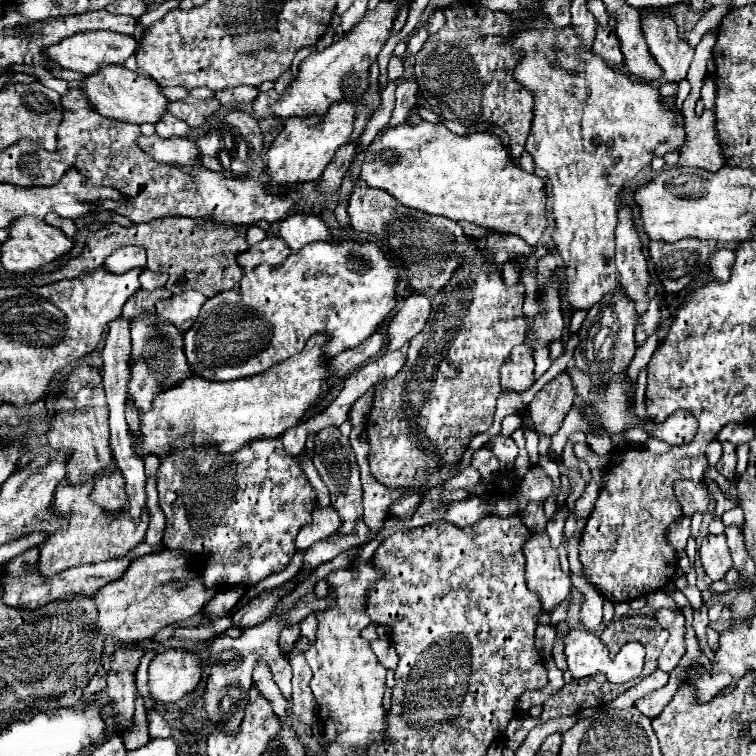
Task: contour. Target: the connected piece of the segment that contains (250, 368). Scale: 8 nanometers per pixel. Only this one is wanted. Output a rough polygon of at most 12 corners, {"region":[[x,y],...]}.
{"region":[[311,242],[209,298],[195,376],[237,380],[331,334],[369,338],[399,274],[373,242]]}

